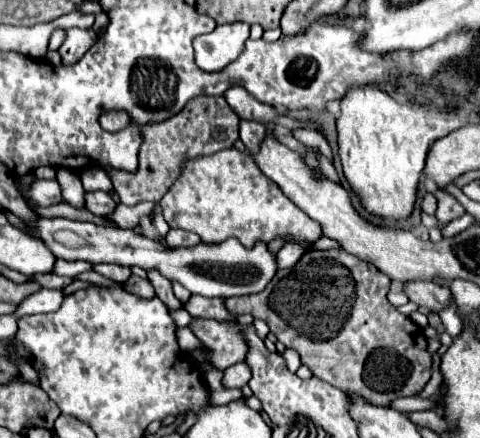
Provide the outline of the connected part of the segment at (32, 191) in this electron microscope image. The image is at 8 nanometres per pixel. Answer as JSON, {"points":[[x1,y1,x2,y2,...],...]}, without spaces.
{"points":[[55,178,53,180,35,180,29,188,29,196,31,196,31,200,35,200,41,206,53,206,53,204,63,202,61,186]]}

